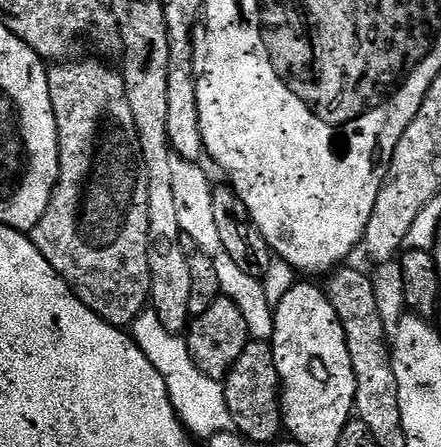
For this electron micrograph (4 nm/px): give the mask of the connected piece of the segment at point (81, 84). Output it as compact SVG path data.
M73 61L50 65L47 70L59 140L59 168L47 212L43 212L35 224L31 237L53 271L68 284L80 302L104 322L125 328L140 316L149 302L149 220L145 216L129 218L137 178L139 182L137 129L135 120L127 112L105 114L113 106L113 97L119 94L116 85L109 86L115 82L114 71L112 74L101 62Z

